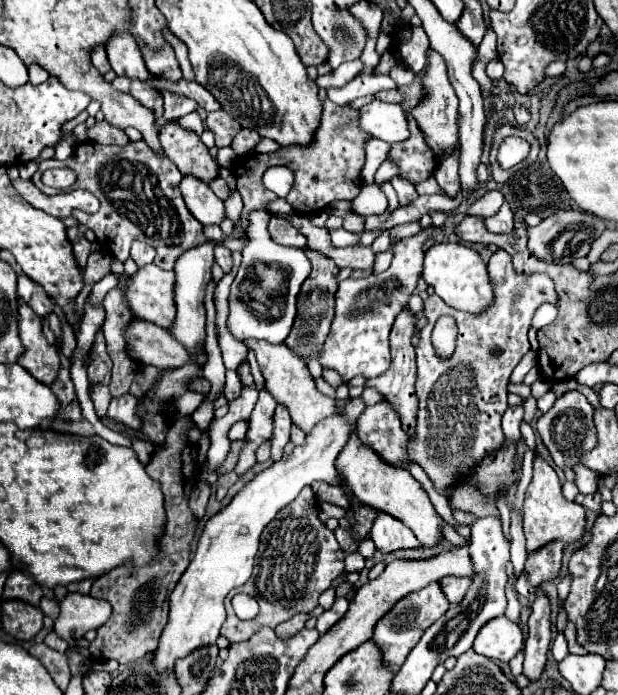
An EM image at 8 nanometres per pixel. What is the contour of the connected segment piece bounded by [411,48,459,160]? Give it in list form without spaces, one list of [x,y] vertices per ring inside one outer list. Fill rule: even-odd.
[[[429,48],[427,52],[427,68],[423,72],[423,98],[421,102],[413,108],[413,118],[417,120],[419,128],[425,134],[427,144],[431,146],[431,150],[435,152],[435,156],[441,160],[447,154],[453,152],[453,148],[457,146],[457,96],[453,92],[453,86],[449,84],[449,76],[445,72],[445,60],[441,60],[441,56],[437,56],[437,52],[433,52],[433,48]]]

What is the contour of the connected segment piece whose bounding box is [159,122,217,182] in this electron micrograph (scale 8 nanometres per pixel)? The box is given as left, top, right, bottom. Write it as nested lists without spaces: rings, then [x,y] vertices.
[[[167,122],[159,128],[159,140],[181,174],[193,174],[203,182],[211,182],[217,176],[217,162],[193,130],[183,128],[179,122]]]

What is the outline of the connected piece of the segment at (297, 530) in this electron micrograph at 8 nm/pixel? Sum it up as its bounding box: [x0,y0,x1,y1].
[221,486,345,642]

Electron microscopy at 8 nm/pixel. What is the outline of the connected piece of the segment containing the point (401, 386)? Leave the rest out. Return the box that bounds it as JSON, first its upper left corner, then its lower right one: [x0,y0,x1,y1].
[365,308,417,432]

